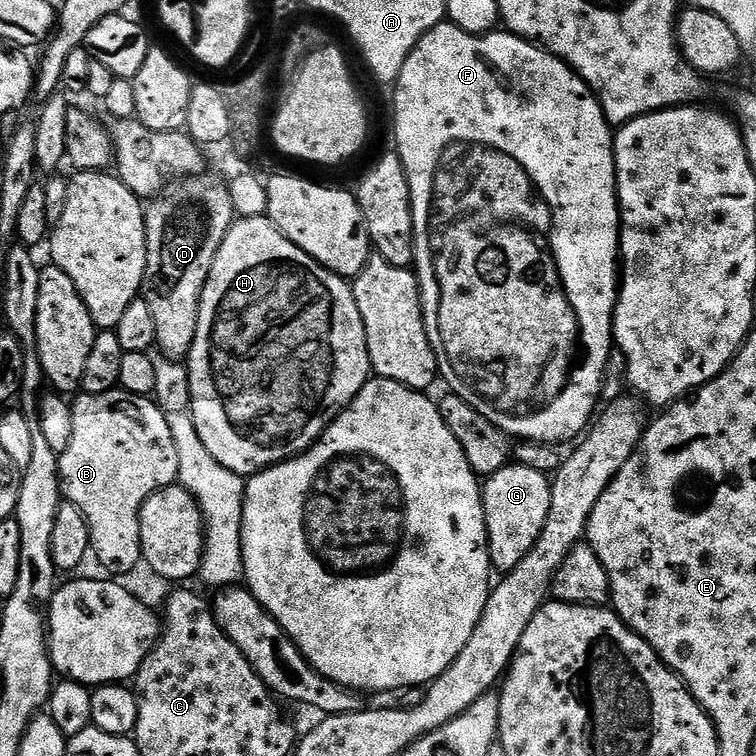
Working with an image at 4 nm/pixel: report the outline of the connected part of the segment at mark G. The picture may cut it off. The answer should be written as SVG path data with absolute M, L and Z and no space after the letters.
M509 462L482 484L484 517L488 531L488 558L493 569L507 574L536 545L550 514L552 485L536 468Z

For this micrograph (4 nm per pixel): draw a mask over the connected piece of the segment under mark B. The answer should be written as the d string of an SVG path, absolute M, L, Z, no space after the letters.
M111 390L96 395L80 394L75 397L74 403L71 405L73 414L73 433L70 436L69 445L66 450L59 453L60 462L60 490L63 499L67 503L78 506L78 510L82 510L82 514L86 518L86 526L90 534L90 552L96 560L105 568L105 573L111 574L116 578L124 578L127 572L132 572L136 567L141 567L142 553L140 551L140 511L146 502L146 498L150 498L158 490L173 487L177 483L180 471L178 470L178 450L174 446L174 438L170 434L170 426L168 425L168 417L165 412L159 408L155 400L147 396L135 396L134 393L128 393L123 390Z

